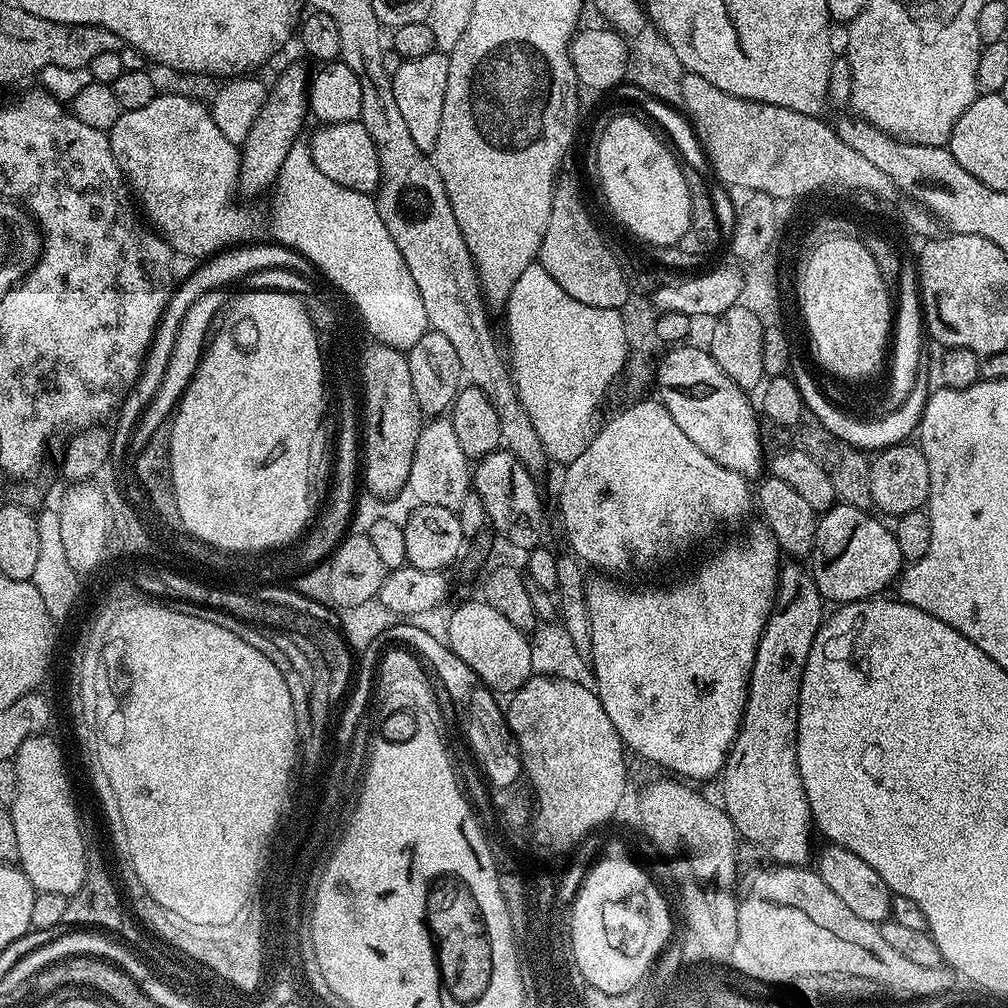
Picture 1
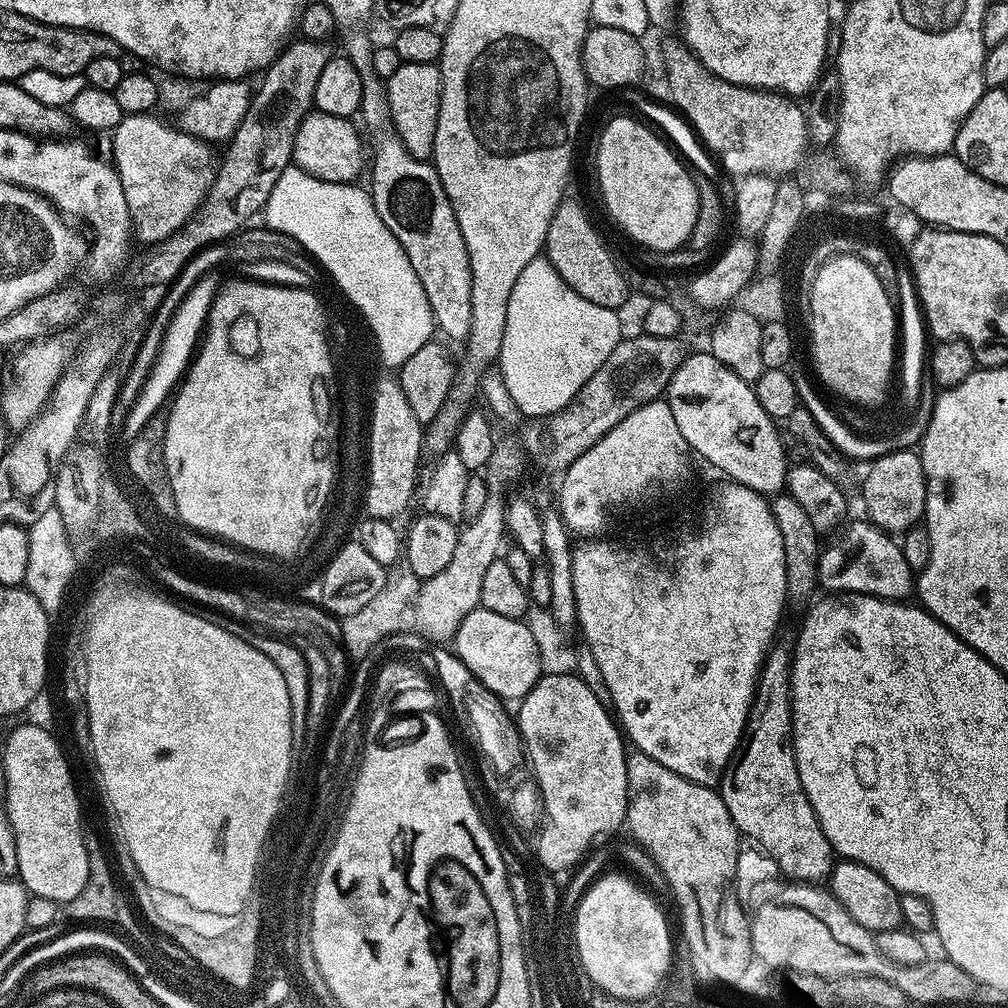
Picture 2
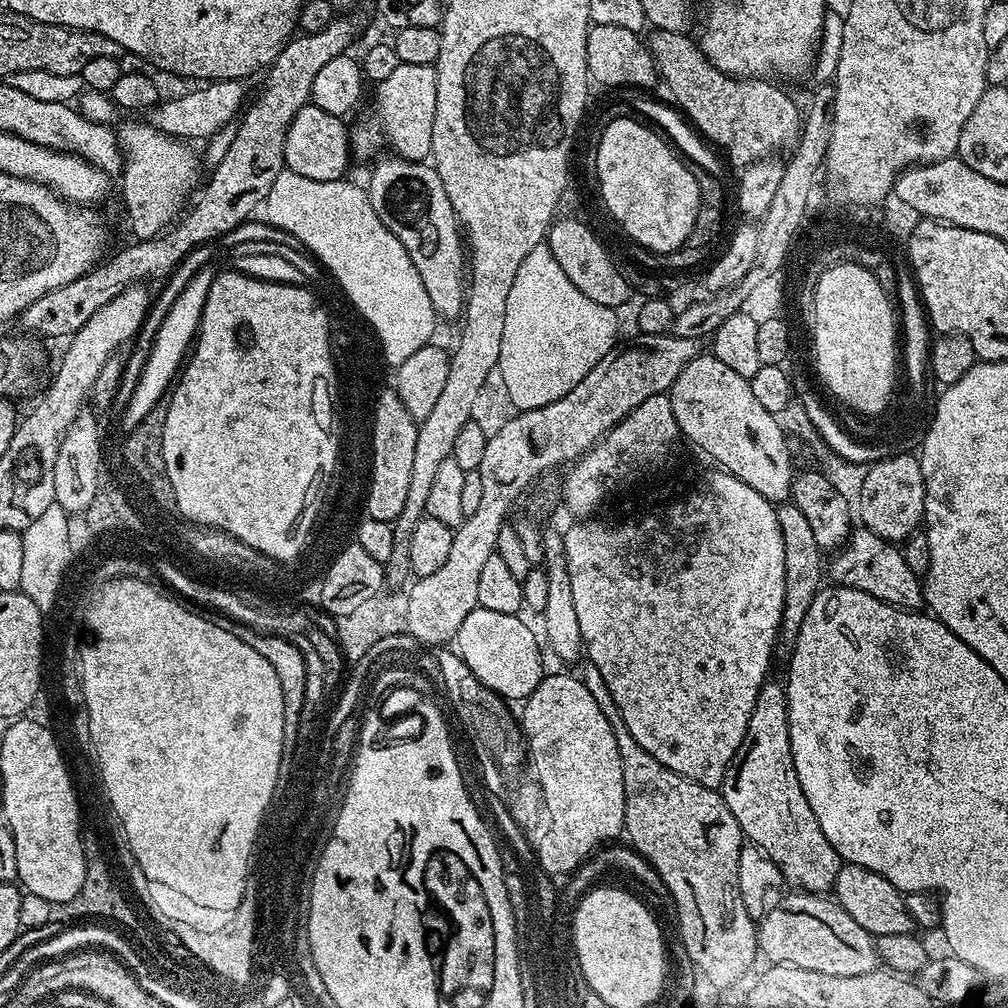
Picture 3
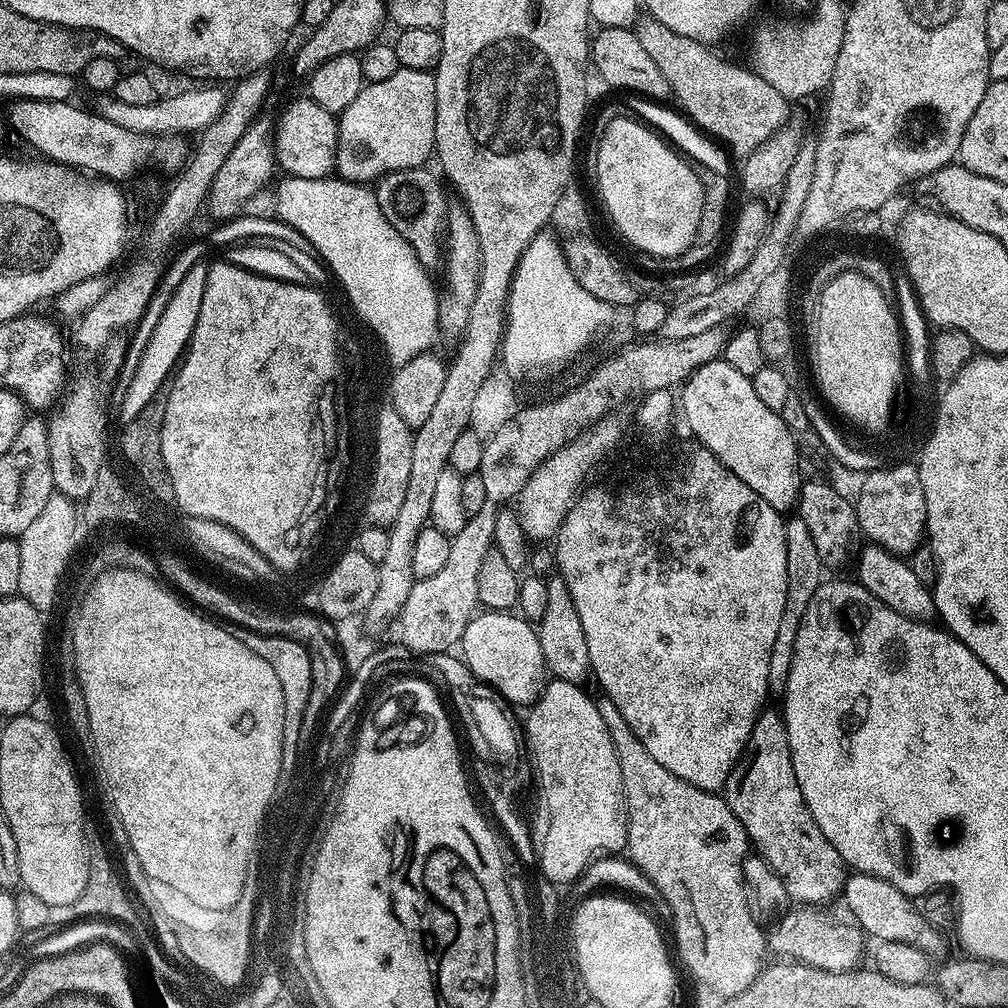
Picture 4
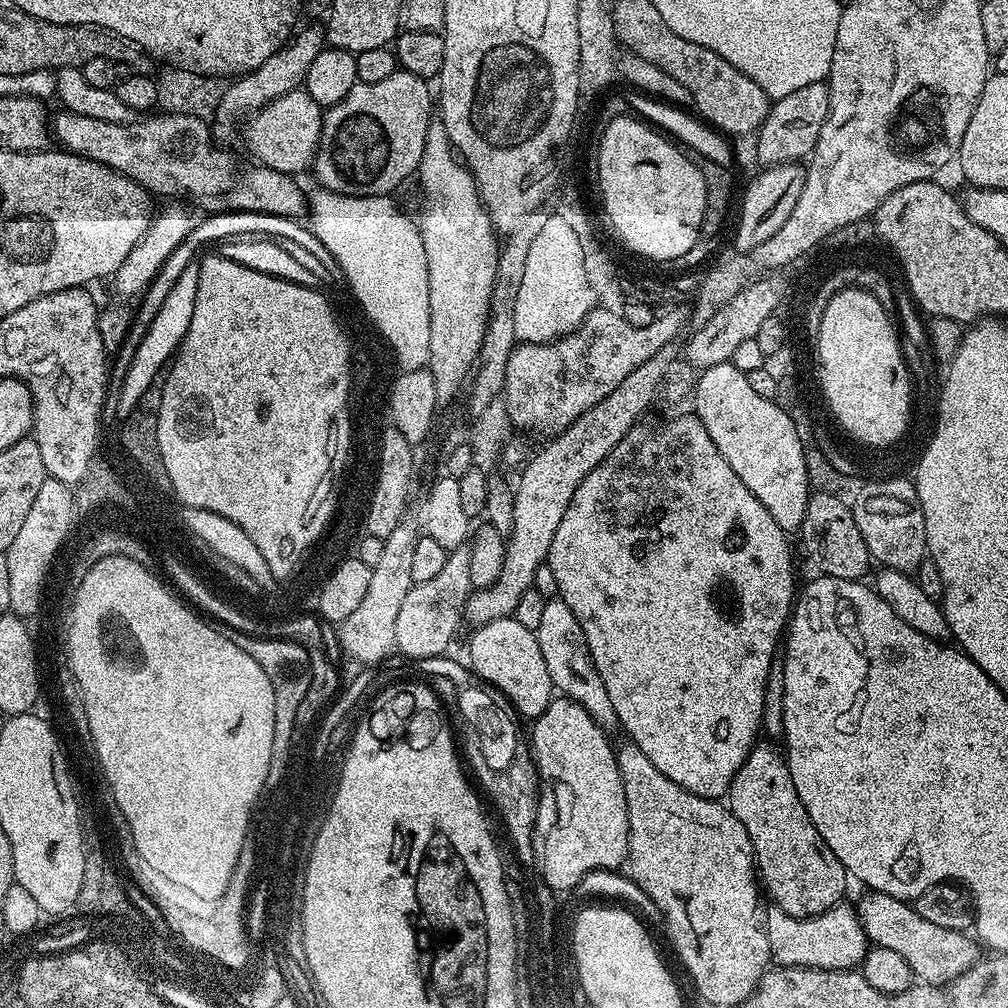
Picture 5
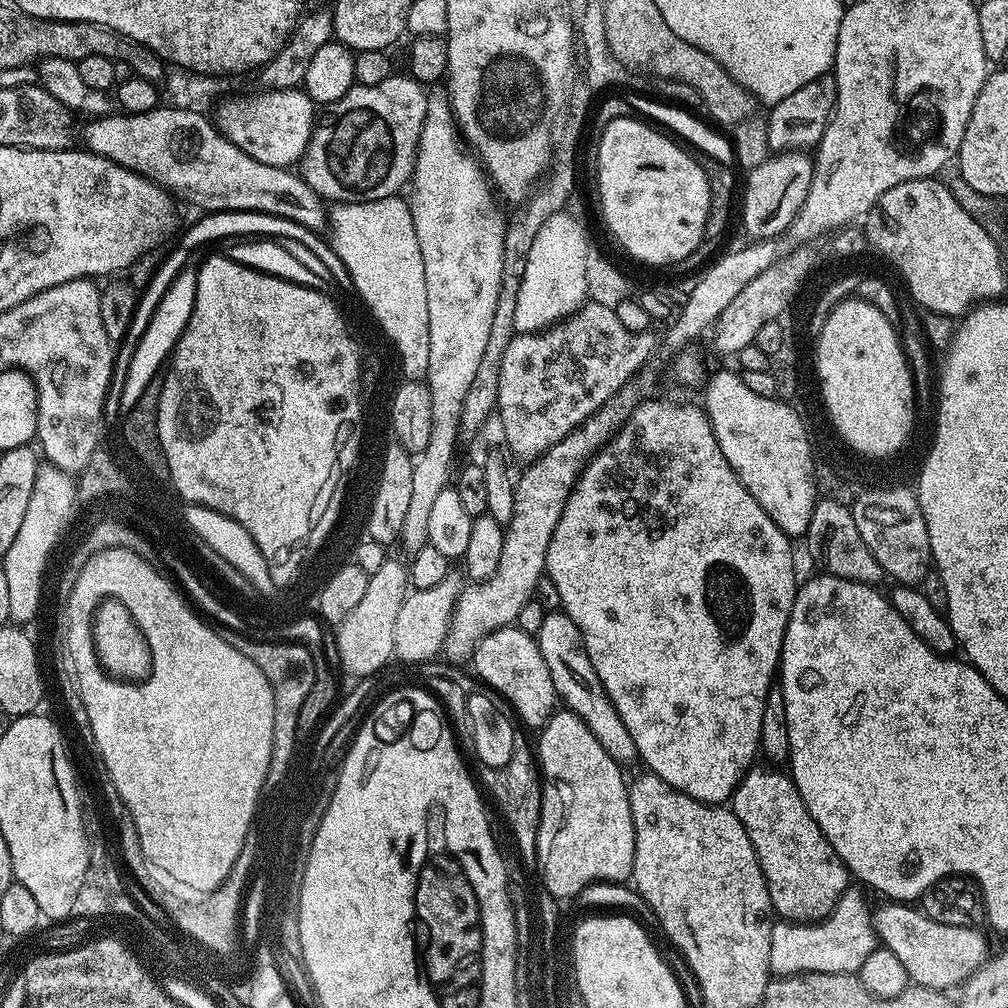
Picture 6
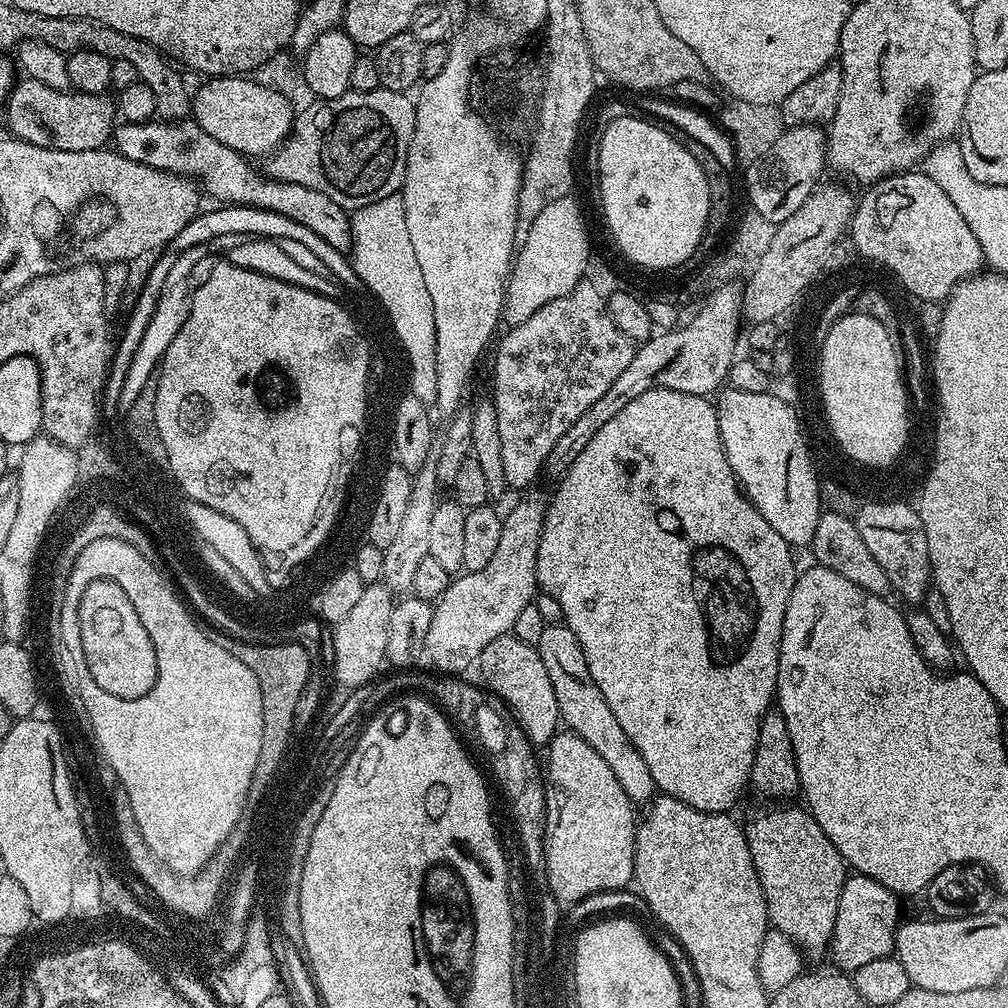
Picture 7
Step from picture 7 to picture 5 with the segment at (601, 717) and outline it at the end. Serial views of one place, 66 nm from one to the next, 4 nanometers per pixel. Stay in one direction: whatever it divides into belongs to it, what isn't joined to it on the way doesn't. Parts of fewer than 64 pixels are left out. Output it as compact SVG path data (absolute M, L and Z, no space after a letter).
M546 599L546 611L542 613L535 634L542 650L542 659L546 662L546 670L550 670L553 689L567 699L578 702L601 728L615 729L618 721L614 714L614 702L610 702L610 694L606 694L606 686L602 686L602 678L592 661L586 634L582 634L582 626L578 626L574 610L570 610L570 606L566 606L562 599Z

